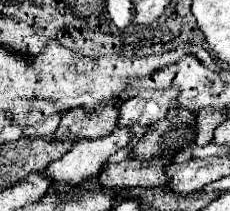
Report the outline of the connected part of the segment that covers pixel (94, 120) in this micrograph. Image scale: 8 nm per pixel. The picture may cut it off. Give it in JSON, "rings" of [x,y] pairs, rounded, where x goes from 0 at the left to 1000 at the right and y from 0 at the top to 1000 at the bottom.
{"rings":[[[487,493],[452,502],[435,531],[409,540],[374,540],[357,512],[322,512],[270,550],[252,616],[226,635],[226,664],[417,664],[426,645],[470,645],[504,607],[504,569],[513,512]]]}

